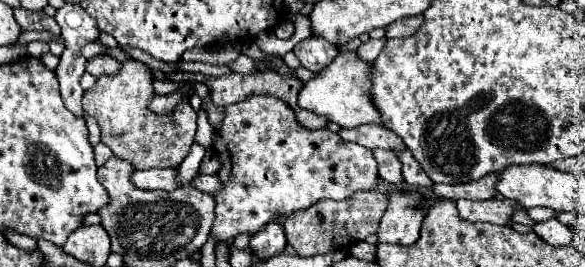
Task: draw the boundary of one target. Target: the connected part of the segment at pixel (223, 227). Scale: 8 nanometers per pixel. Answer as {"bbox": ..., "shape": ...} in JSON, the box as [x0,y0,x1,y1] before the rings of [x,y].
{"bbox":[212,97,378,243],"shape":[[[248,97],[248,101],[240,101],[226,107],[226,117],[220,125],[220,131],[214,133],[214,151],[222,153],[224,147],[228,155],[220,161],[218,179],[222,183],[220,191],[214,193],[216,199],[216,221],[212,227],[212,237],[218,243],[228,243],[234,237],[246,233],[256,235],[264,225],[274,219],[284,219],[294,211],[302,211],[312,207],[322,199],[344,201],[350,199],[356,191],[374,191],[378,185],[378,169],[376,159],[370,149],[364,149],[356,143],[348,143],[340,139],[330,129],[300,129],[296,119],[284,119],[282,115],[294,115],[294,111],[276,97]]]}

